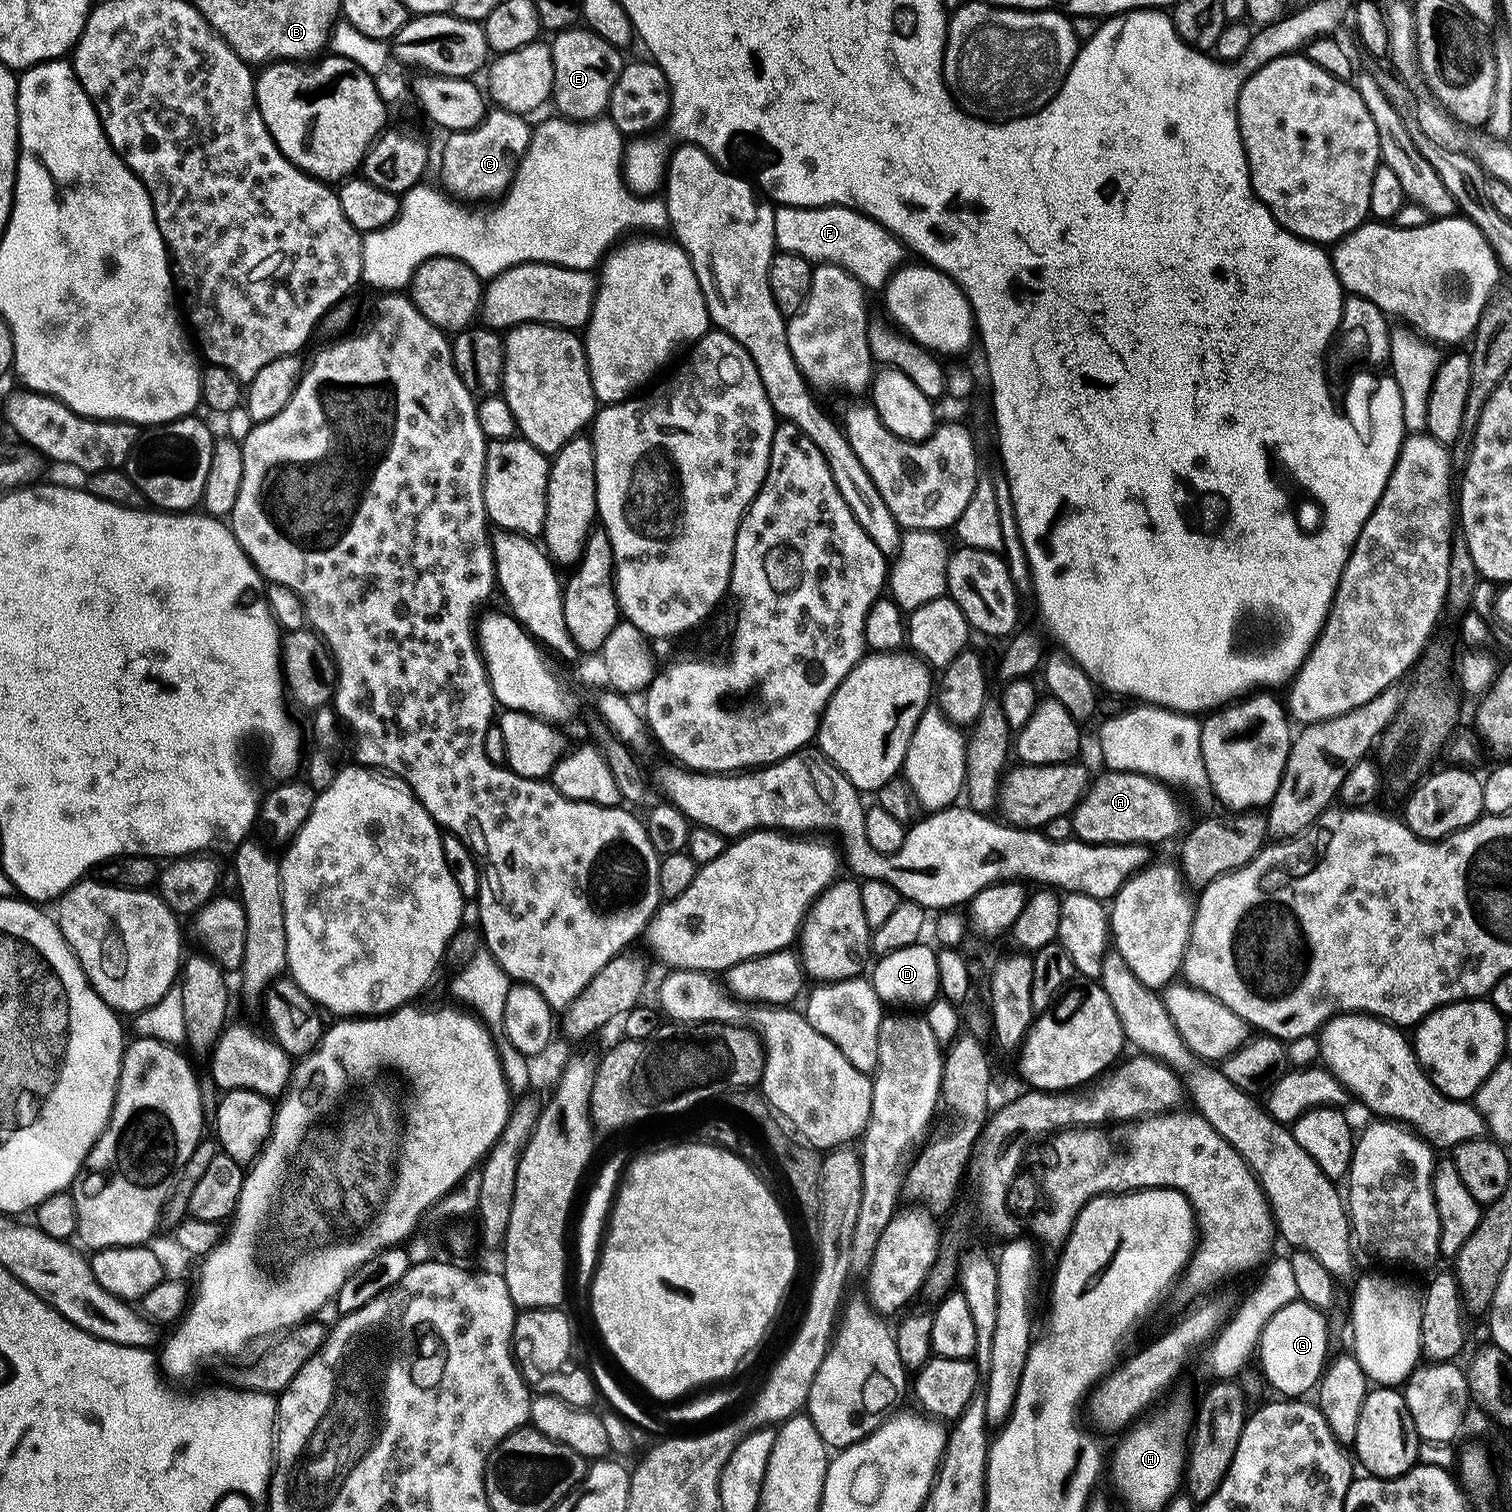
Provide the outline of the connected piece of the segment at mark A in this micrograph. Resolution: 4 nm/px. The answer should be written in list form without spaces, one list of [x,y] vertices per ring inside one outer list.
[[[1109,771],[1105,775],[1089,787],[1071,815],[1075,839],[1083,844],[1157,846],[1185,831],[1184,812],[1176,801],[1177,793],[1171,787],[1140,773]]]

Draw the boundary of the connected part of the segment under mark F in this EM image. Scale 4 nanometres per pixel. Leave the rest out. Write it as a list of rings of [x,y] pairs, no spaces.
[[[779,207],[775,216],[775,236],[779,251],[800,256],[812,264],[838,265],[869,291],[883,291],[893,274],[905,263],[906,250],[899,240],[886,229],[872,226],[868,216],[852,208]]]

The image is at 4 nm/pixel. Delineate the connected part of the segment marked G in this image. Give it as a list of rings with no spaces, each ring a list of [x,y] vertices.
[[[1295,1303],[1275,1314],[1261,1336],[1258,1363],[1268,1384],[1284,1398],[1304,1398],[1323,1379],[1330,1363],[1328,1356],[1328,1319],[1309,1304]]]

